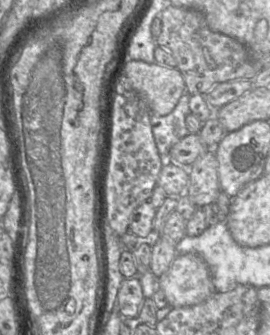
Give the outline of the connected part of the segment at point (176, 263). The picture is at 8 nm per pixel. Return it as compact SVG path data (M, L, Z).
M194 253L177 255L169 269L158 278L158 288L163 290L173 308L200 304L217 292L207 264Z

